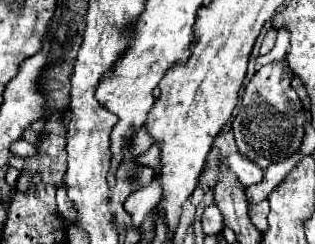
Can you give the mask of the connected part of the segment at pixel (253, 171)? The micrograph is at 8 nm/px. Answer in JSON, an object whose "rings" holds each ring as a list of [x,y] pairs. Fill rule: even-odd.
{"rings":[[[235,152],[235,154],[227,156],[227,162],[229,162],[231,172],[235,172],[235,174],[237,174],[237,178],[241,180],[241,184],[243,184],[245,188],[247,188],[247,186],[251,186],[251,184],[261,182],[261,178],[263,178],[261,168],[259,168],[257,164],[249,162],[247,158],[243,158],[239,152]]]}

